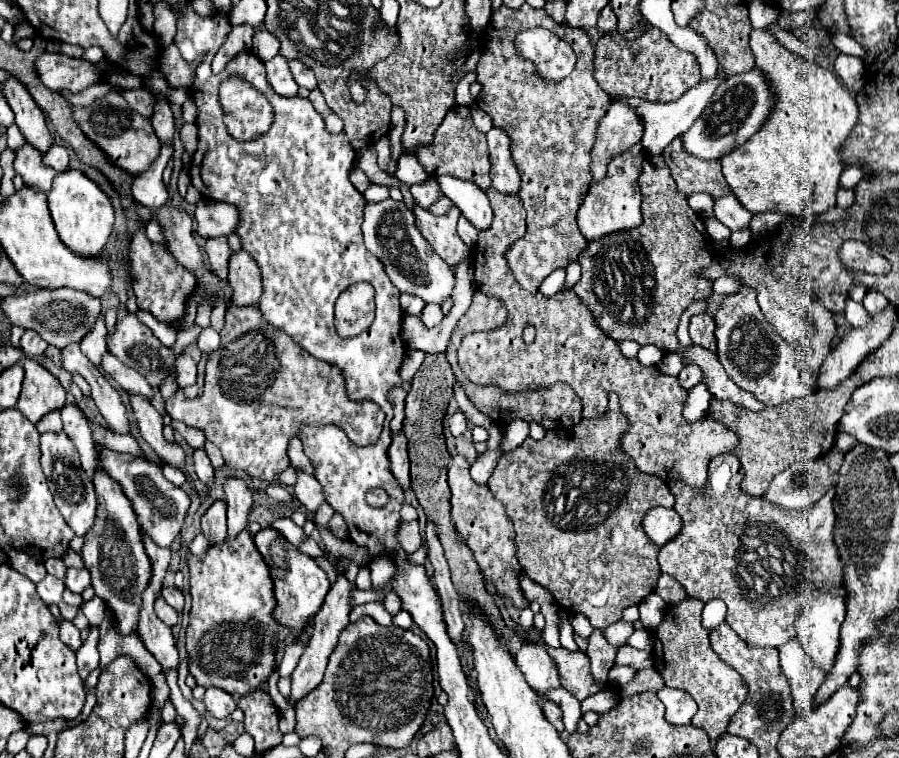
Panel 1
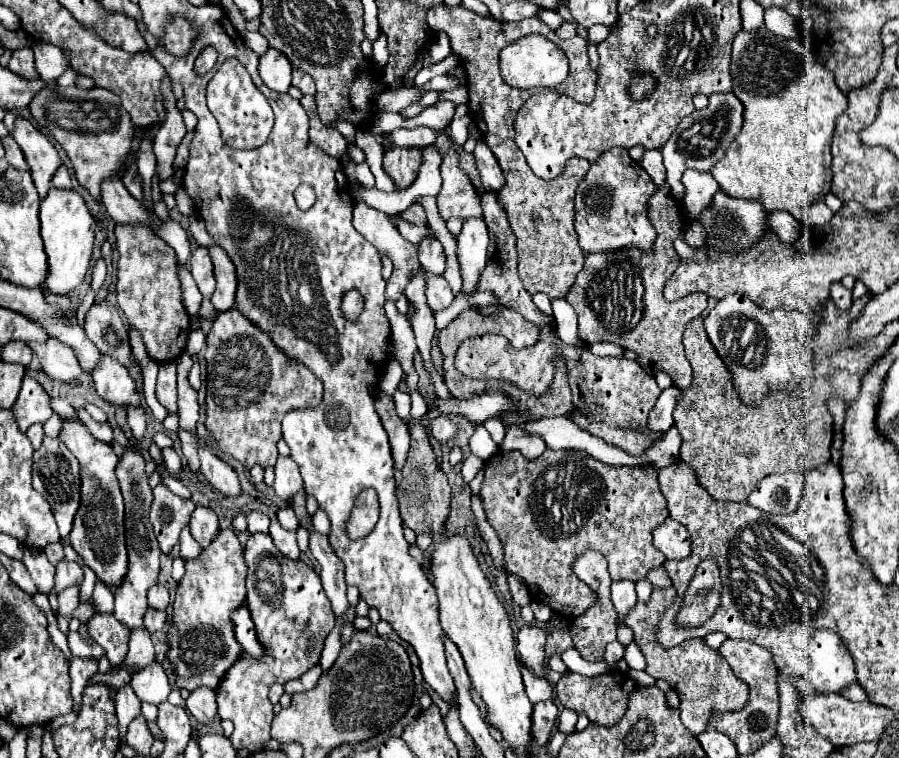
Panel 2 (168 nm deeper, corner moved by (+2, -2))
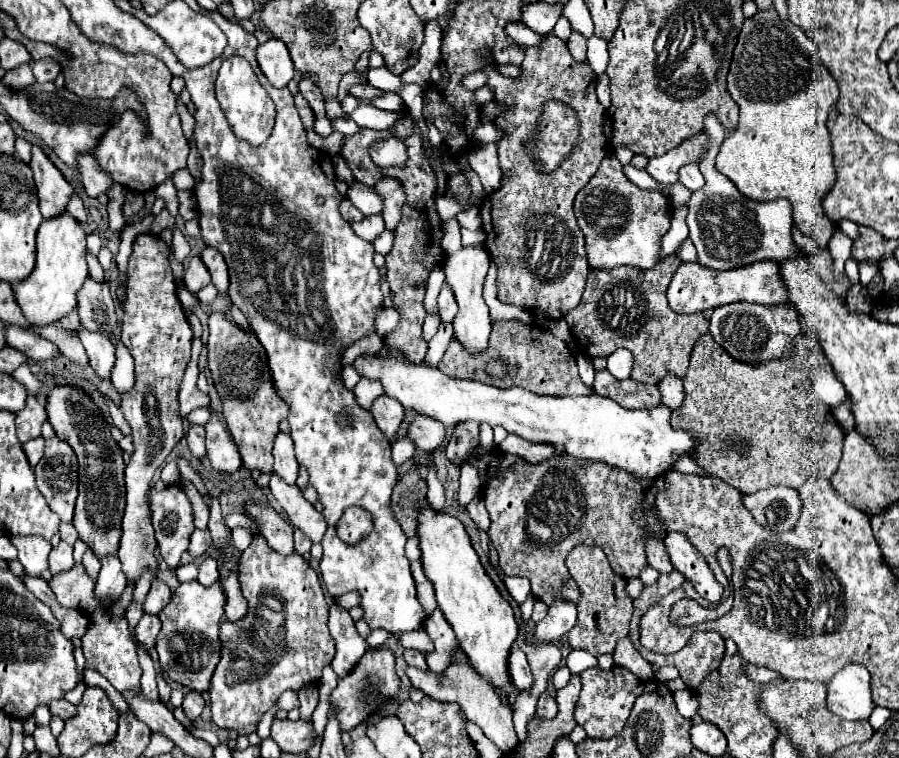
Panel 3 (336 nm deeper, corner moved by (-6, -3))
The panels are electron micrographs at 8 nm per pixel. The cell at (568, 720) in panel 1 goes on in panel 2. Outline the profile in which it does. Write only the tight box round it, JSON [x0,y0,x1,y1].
[521,668,553,702]

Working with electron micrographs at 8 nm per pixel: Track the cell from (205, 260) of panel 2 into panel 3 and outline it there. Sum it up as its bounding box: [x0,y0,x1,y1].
[183,257,211,293]

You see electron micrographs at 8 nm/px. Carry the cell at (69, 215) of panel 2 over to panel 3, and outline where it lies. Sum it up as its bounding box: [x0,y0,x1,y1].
[11,213,89,327]

